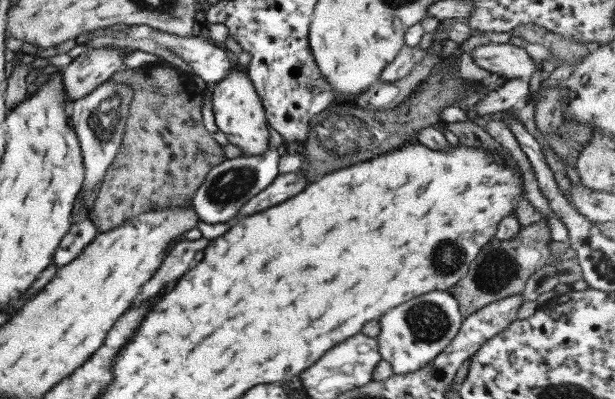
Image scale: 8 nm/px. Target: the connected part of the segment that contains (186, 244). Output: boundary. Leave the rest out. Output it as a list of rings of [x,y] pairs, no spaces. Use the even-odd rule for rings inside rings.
[[[202,237],[192,241],[179,238],[171,244],[160,265],[140,288],[140,293],[133,299],[129,308],[135,308],[140,302],[145,302],[149,297],[164,291],[167,285],[172,284],[188,271],[193,264],[192,257],[196,255],[196,251],[203,251],[208,244],[209,240]]]

